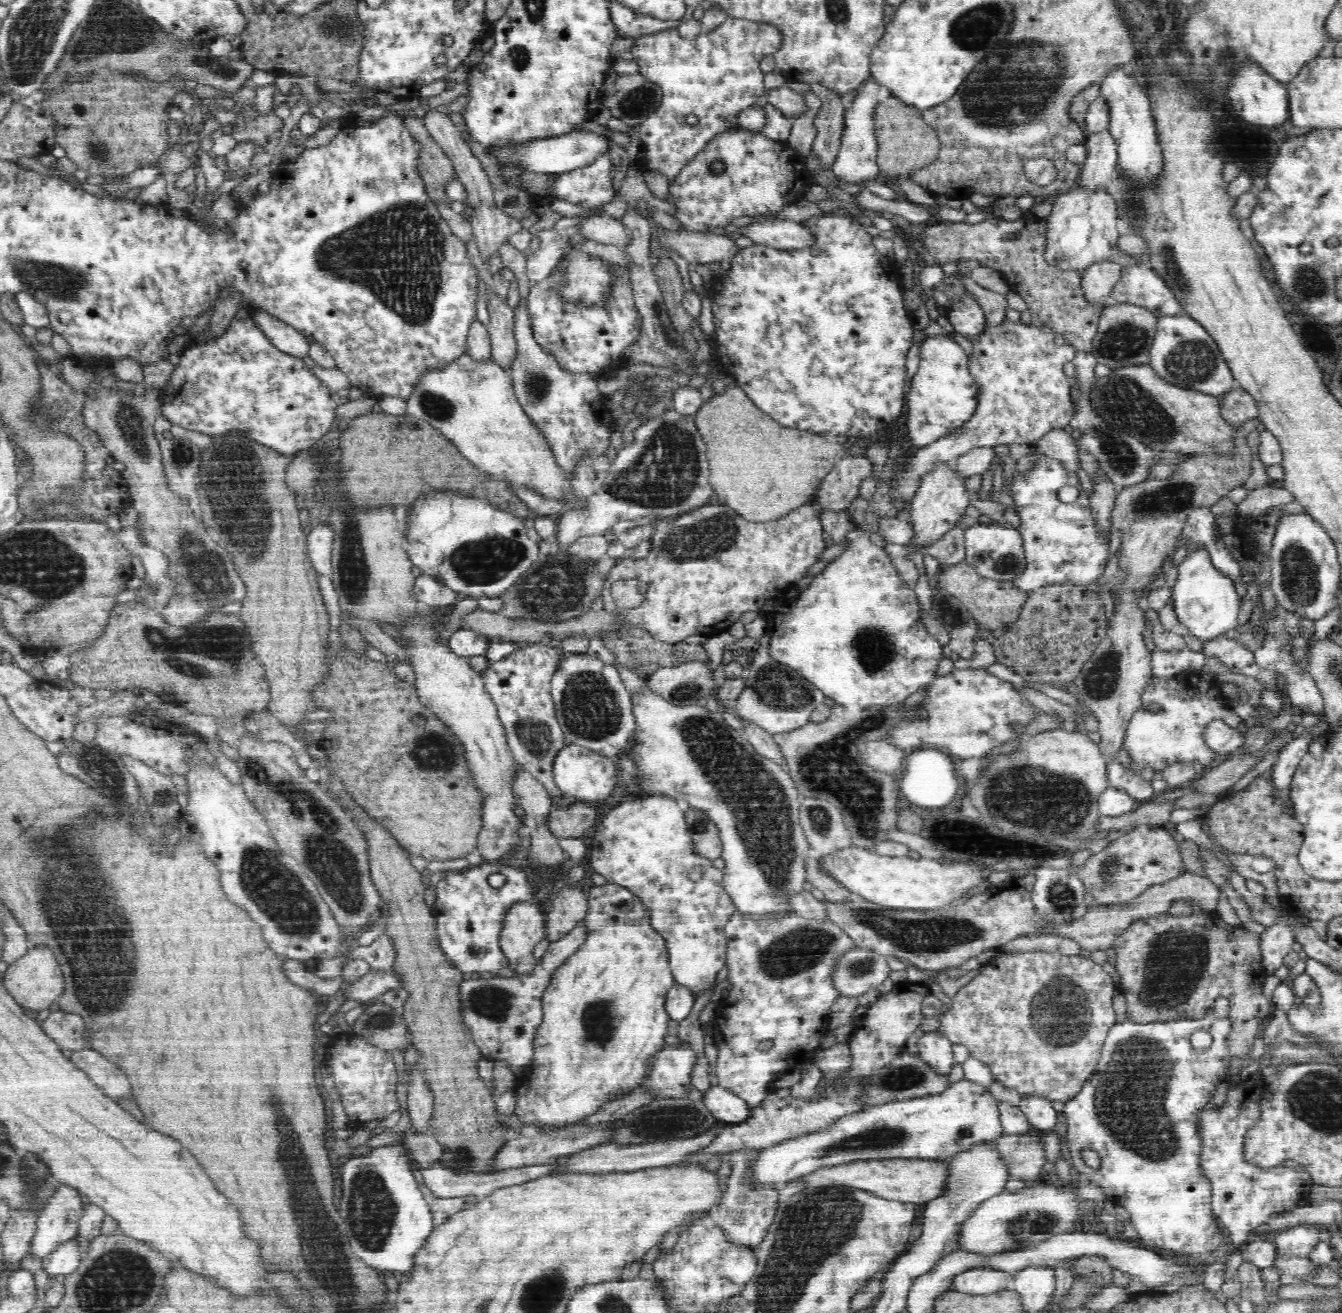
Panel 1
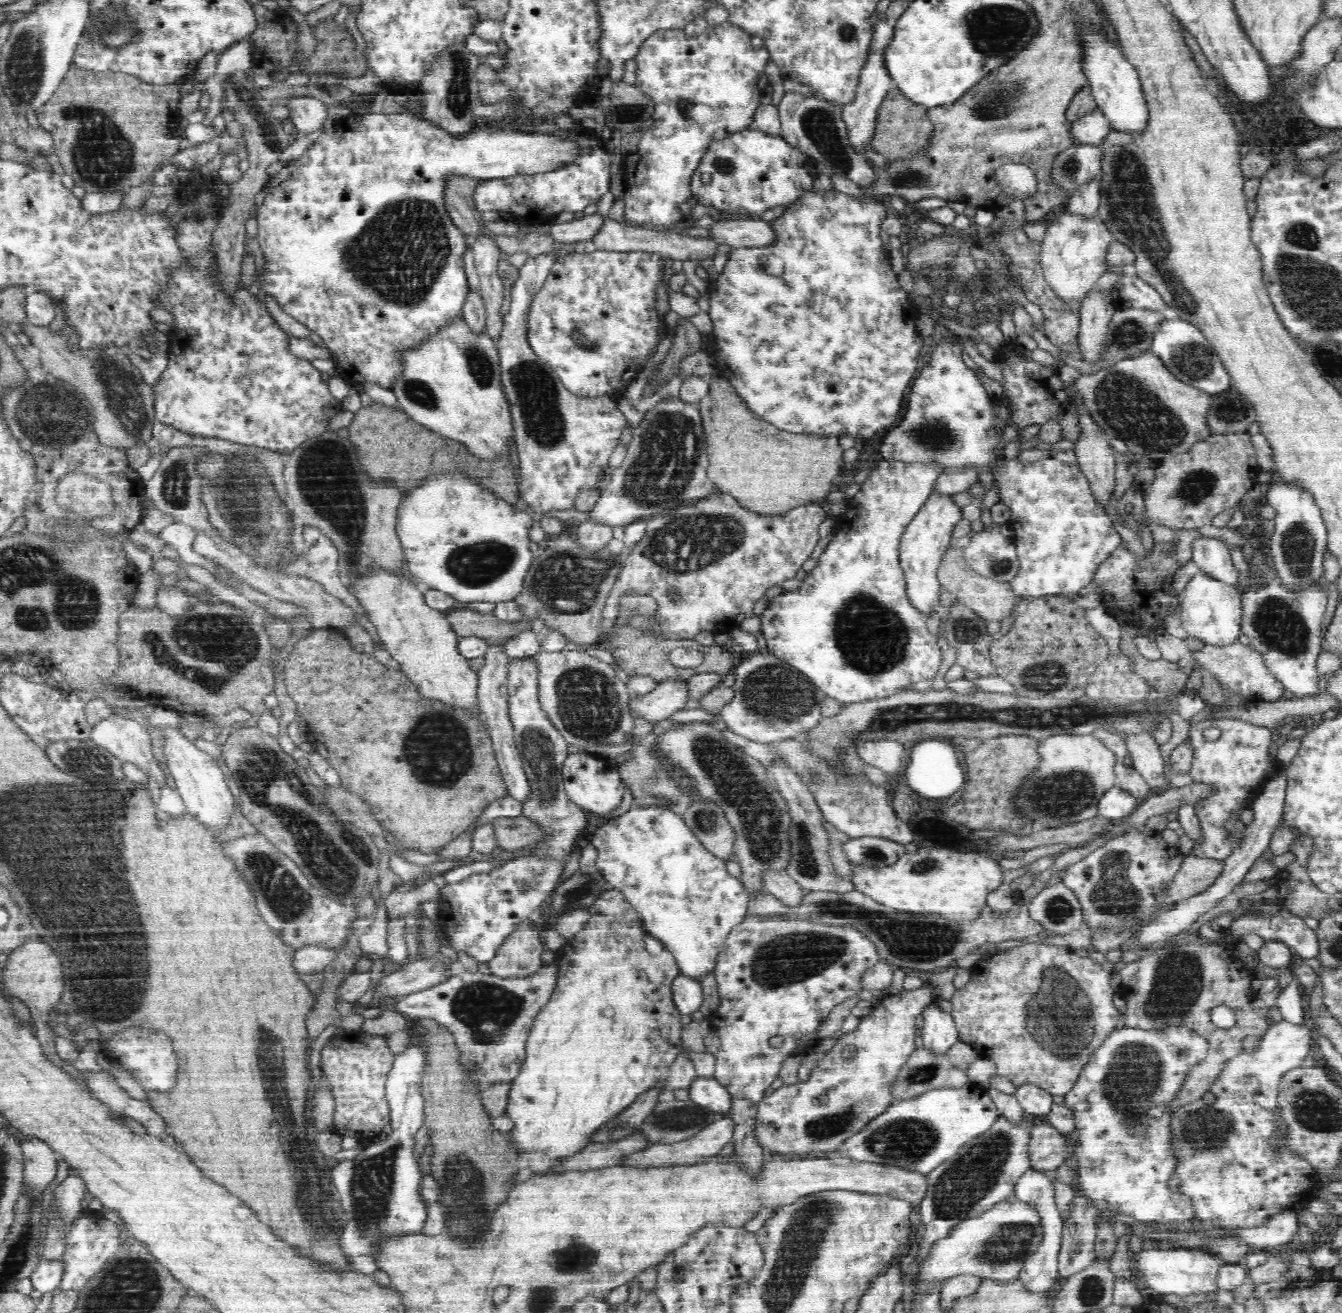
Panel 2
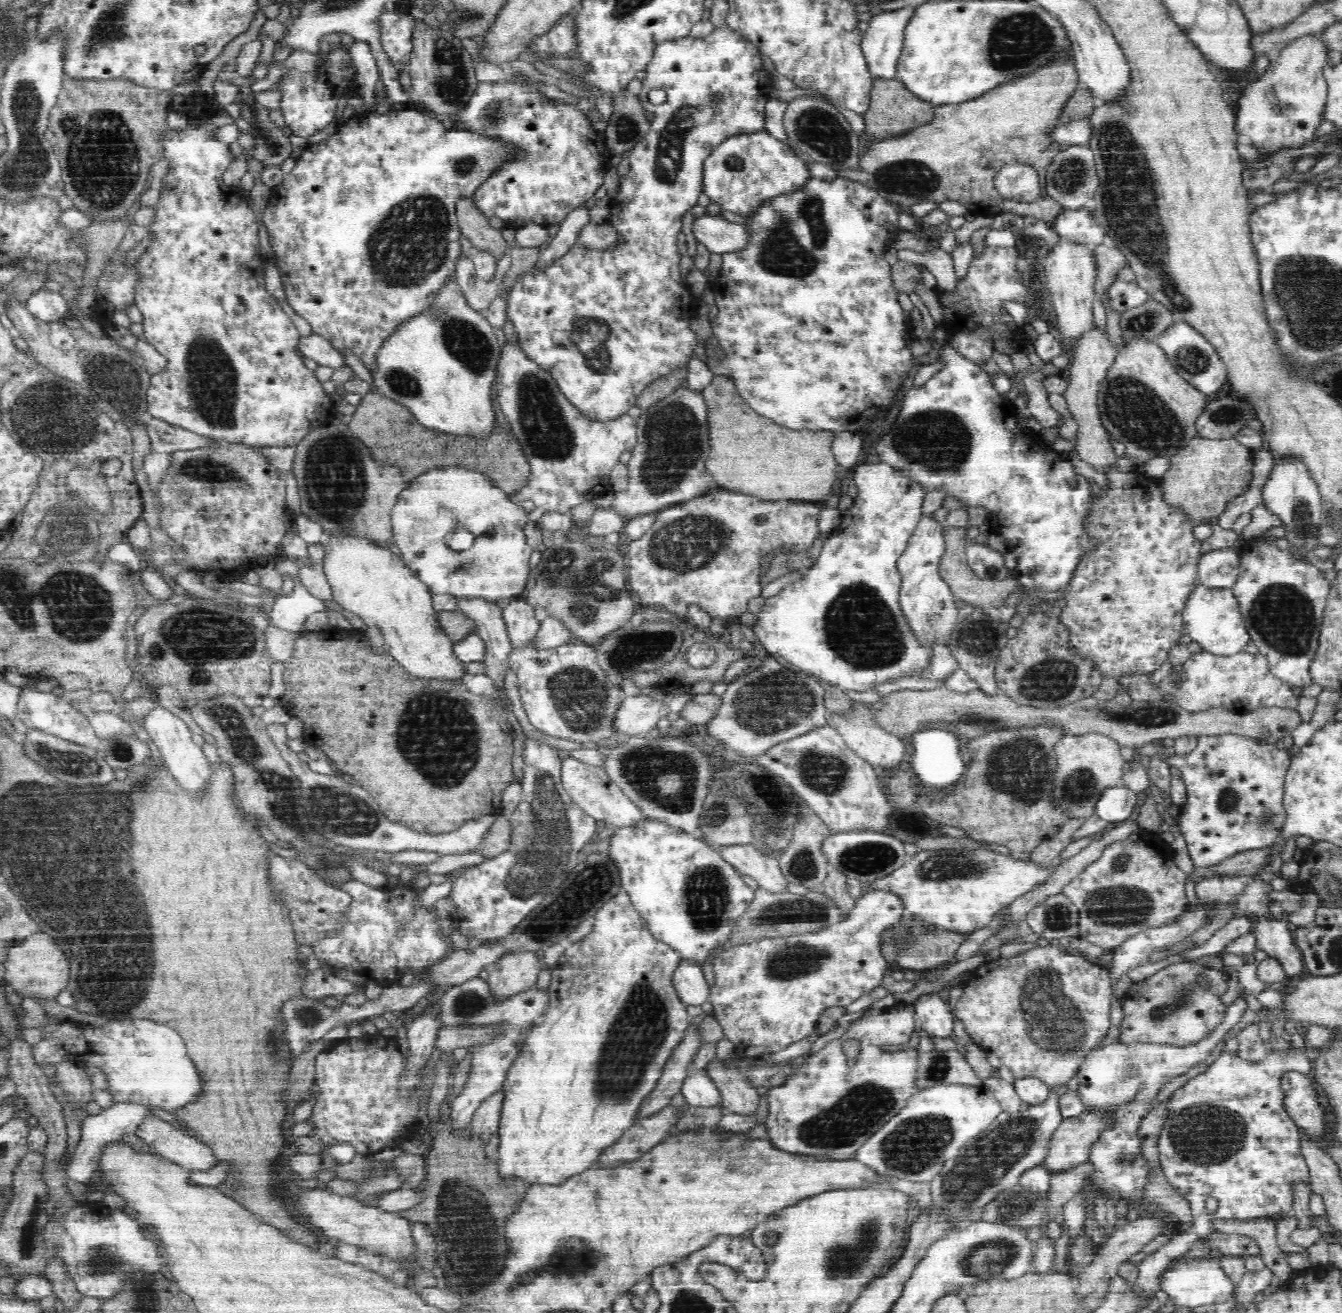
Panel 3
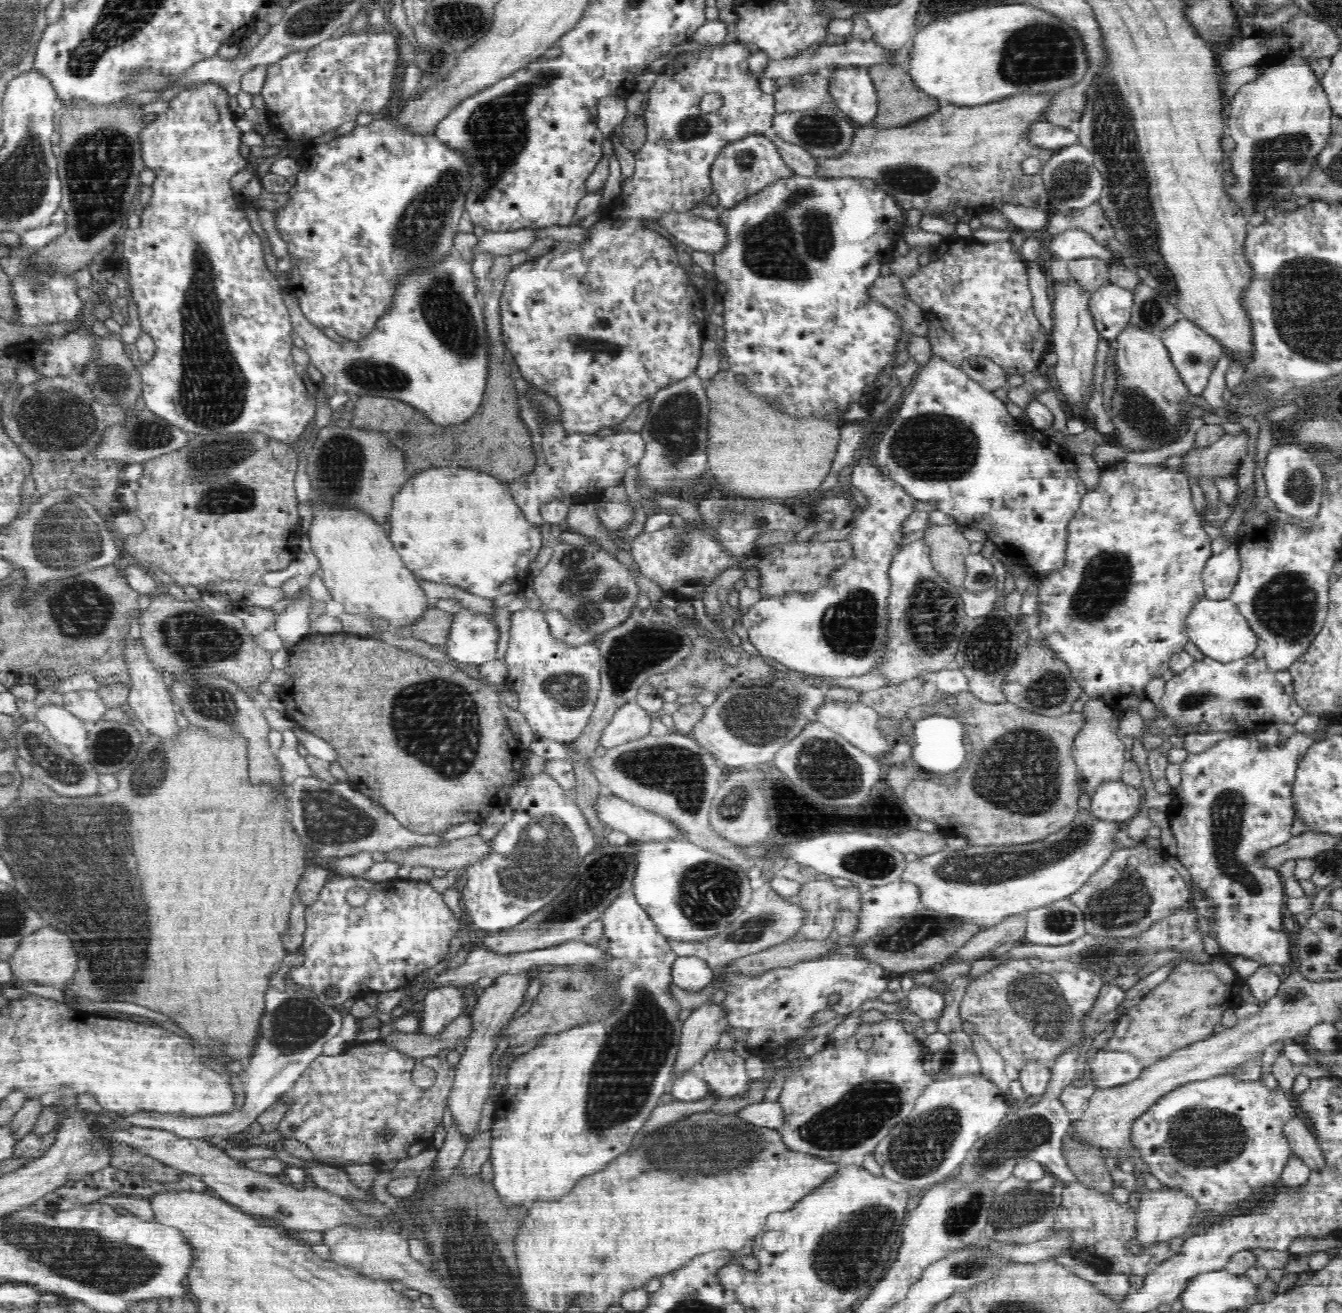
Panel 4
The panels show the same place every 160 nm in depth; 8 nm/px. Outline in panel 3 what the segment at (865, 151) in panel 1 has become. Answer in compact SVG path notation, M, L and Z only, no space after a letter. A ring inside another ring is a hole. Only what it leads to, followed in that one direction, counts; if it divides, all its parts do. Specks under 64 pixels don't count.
M916 7L884 11L874 15L863 34L861 49L873 77L896 79L898 58L902 54L903 33Z

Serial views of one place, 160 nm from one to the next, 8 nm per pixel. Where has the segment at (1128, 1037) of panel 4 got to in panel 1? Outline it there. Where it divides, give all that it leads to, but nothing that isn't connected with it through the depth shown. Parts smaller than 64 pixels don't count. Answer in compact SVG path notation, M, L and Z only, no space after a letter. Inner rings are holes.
M1204 908L1190 916L1172 917L1168 912L1162 912L1134 922L1111 945L1116 954L1115 968L1121 976L1119 990L1124 990L1128 1018L1146 1022L1166 1021L1180 1016L1199 1017L1214 1005L1216 999L1223 997L1230 1001L1234 1020L1234 1032L1228 1040L1230 1050L1239 1057L1247 1056L1253 1050L1258 1026L1275 1010L1273 1001L1262 993L1268 972L1262 966L1260 941L1261 935L1249 933L1242 925L1228 924L1215 913L1208 914Z

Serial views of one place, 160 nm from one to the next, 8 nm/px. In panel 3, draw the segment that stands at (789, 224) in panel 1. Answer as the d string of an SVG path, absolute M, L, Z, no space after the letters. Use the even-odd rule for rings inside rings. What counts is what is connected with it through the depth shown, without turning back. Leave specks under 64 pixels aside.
M720 214L695 216L692 232L696 241L705 246L710 253L724 255L736 252L749 246L753 240L751 230L747 226L732 224Z

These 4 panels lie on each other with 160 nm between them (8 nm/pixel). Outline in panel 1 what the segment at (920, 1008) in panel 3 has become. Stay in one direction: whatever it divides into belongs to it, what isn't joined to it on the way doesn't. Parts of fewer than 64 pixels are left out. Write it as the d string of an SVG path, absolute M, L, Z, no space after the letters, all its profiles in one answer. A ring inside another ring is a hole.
M928 1024L923 1036L918 1041L919 1058L936 1074L949 1075L955 1063L952 1044L953 1042L946 1038L946 1035L937 1034L932 1024Z

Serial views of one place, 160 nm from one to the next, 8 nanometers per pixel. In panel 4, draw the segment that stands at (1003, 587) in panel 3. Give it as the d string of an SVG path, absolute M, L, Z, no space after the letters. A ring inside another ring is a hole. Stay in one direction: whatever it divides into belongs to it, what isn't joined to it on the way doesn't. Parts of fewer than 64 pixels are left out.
M930 525L924 540L932 549L930 560L933 567L958 591L964 588L965 558L971 553L968 539L958 525Z

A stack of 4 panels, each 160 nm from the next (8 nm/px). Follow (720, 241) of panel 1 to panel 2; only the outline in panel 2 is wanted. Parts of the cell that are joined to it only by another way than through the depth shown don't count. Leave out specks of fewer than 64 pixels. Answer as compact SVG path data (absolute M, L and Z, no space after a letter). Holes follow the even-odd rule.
M605 219L605 226L600 230L598 236L592 239L595 251L613 252L646 252L658 254L666 260L701 262L708 258L714 258L718 243L710 238L698 238L682 236L667 229L652 227L634 227L618 222L614 219Z

